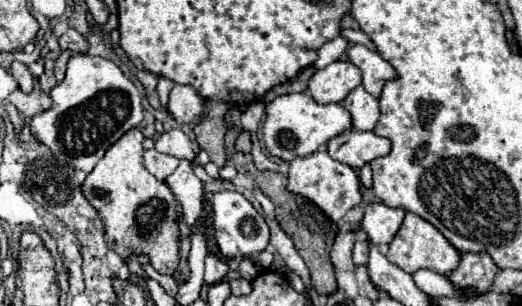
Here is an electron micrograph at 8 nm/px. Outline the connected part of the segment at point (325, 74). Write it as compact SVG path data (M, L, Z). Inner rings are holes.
M339 59L325 69L319 69L309 79L311 97L321 103L341 103L355 87L361 85L361 69L347 59Z

